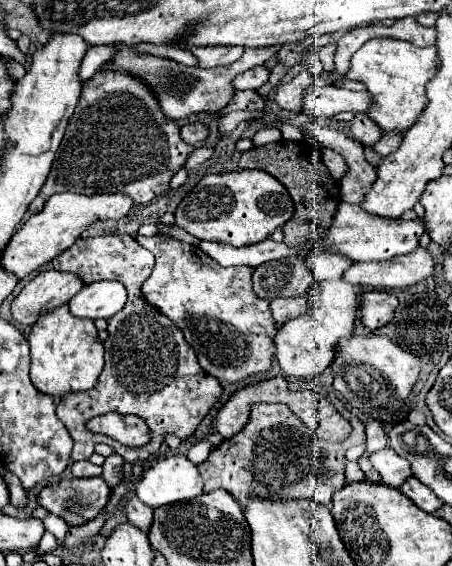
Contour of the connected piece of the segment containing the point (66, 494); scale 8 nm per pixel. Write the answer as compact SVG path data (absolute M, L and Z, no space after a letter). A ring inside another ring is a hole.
M72 478L42 488L40 504L72 526L94 520L110 498L110 486L104 478Z

